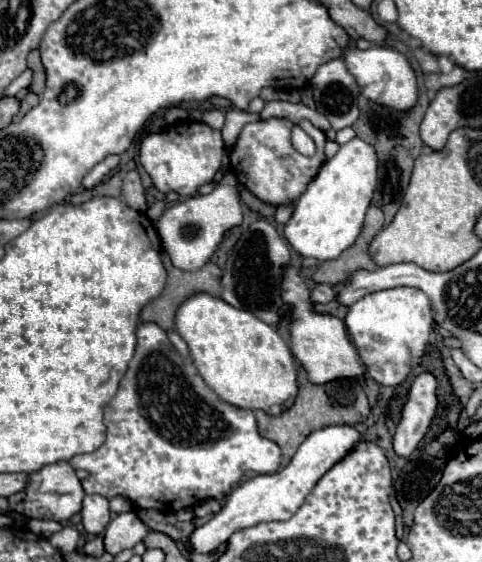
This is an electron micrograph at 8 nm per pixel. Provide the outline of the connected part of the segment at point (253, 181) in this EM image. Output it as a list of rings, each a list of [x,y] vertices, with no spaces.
[[[269,118],[269,120],[259,120],[247,124],[233,150],[231,150],[231,170],[235,178],[249,190],[253,192],[259,200],[273,204],[273,206],[291,206],[299,200],[299,196],[305,192],[309,182],[317,176],[321,164],[325,162],[323,146],[325,146],[325,132],[315,128],[309,120],[301,120],[299,126],[313,138],[317,152],[313,158],[307,158],[299,154],[293,144],[291,144],[291,128],[293,124],[283,118]]]

